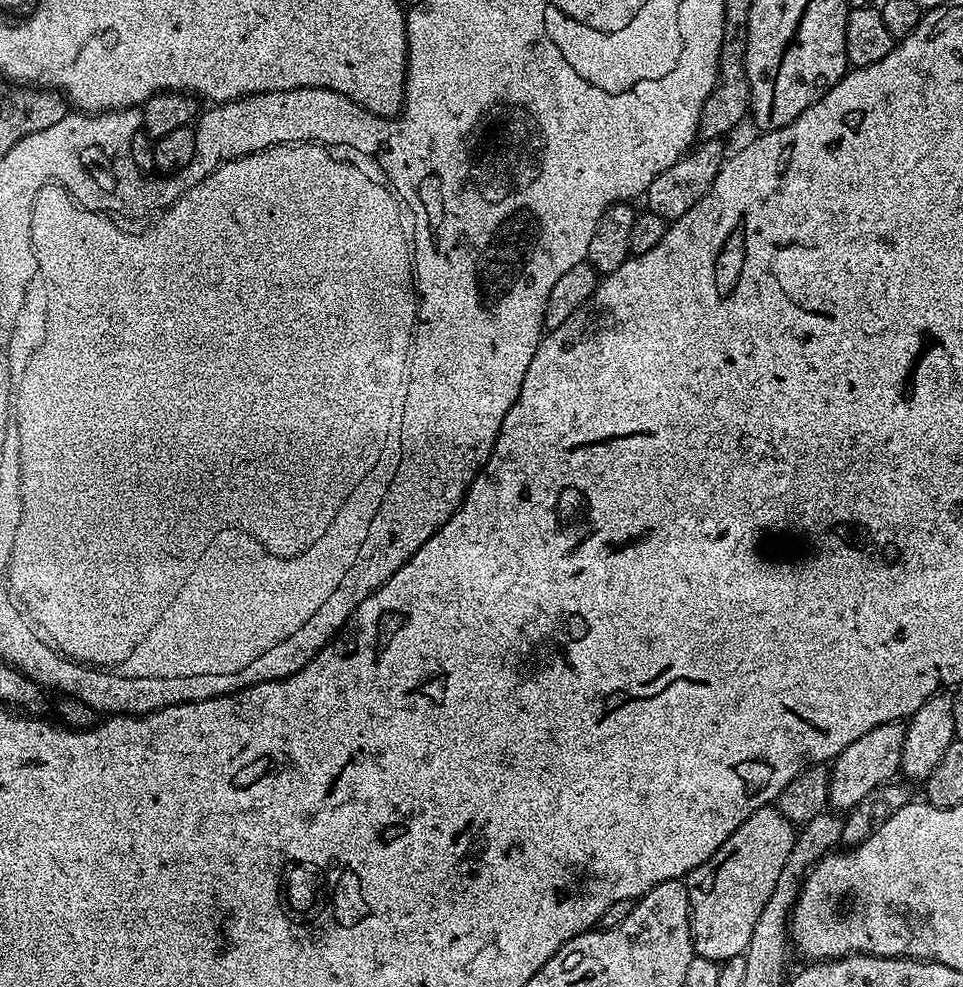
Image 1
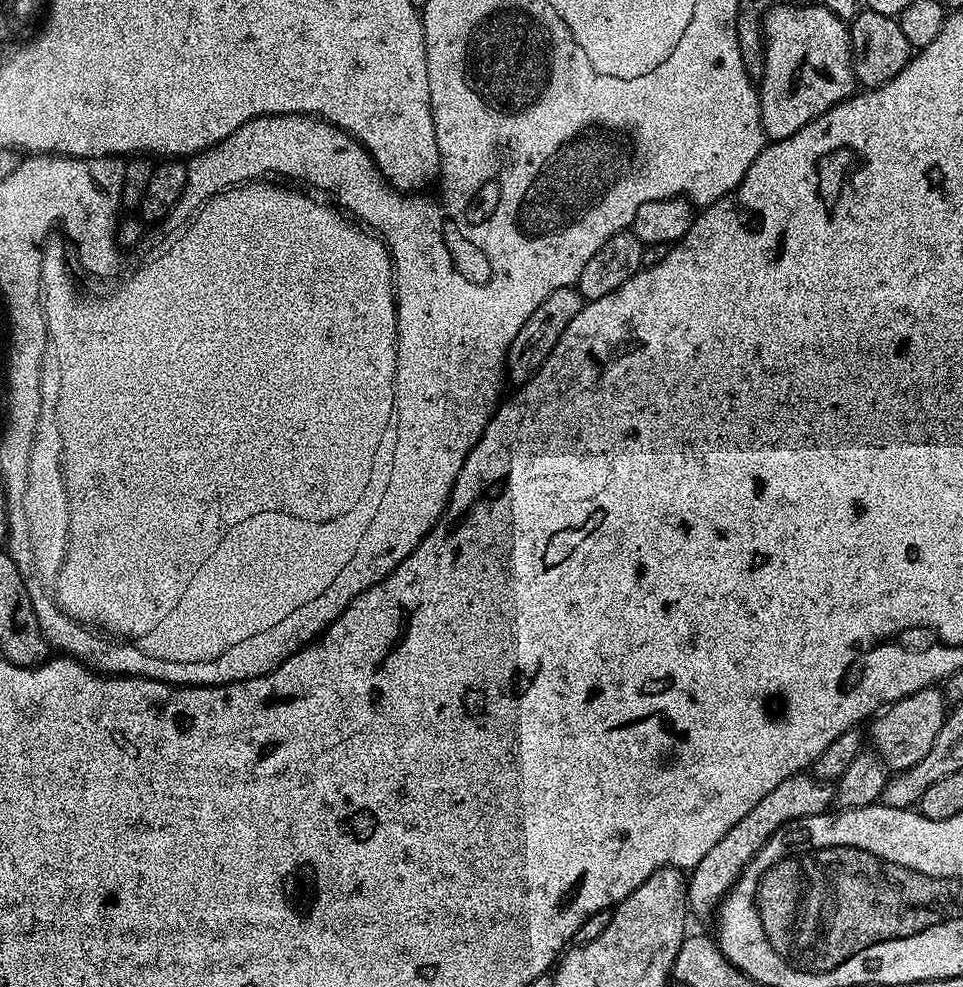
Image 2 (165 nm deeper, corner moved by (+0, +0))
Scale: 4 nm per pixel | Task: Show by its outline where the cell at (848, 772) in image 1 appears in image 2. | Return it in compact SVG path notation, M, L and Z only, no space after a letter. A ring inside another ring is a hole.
M939 687L923 688L896 704L889 704L871 721L871 743L872 740L876 743L875 751L893 773L903 772L930 754L930 746L934 746L938 730L942 730L944 725L944 704L946 705L946 697Z

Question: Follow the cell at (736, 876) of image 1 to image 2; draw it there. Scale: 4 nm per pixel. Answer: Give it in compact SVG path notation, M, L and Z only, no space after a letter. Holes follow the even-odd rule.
M801 774L786 778L786 782L779 784L775 790L770 790L734 830L722 838L722 842L707 852L706 858L698 862L691 869L688 885L688 907L691 915L708 916L717 911L724 895L734 887L736 879L746 870L746 866L762 850L762 846L769 840L779 828L784 828L794 820L801 820L807 816L817 816L829 811L834 804L834 788L831 783L818 780L811 774Z

